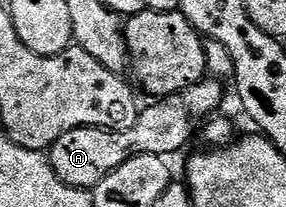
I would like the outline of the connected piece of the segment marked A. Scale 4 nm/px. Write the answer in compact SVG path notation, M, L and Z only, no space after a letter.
M205 79L186 87L180 93L153 100L148 103L152 105L145 104L141 108L134 127L129 129L78 127L74 131L66 131L66 135L55 141L46 153L48 162L54 167L54 175L58 175L58 179L70 187L92 191L98 183L102 183L102 179L106 179L106 175L122 167L122 163L131 157L158 155L167 158L168 153L186 148L192 136L195 133L197 136L198 126L219 110L216 108L224 101L224 85L225 82L220 79Z

